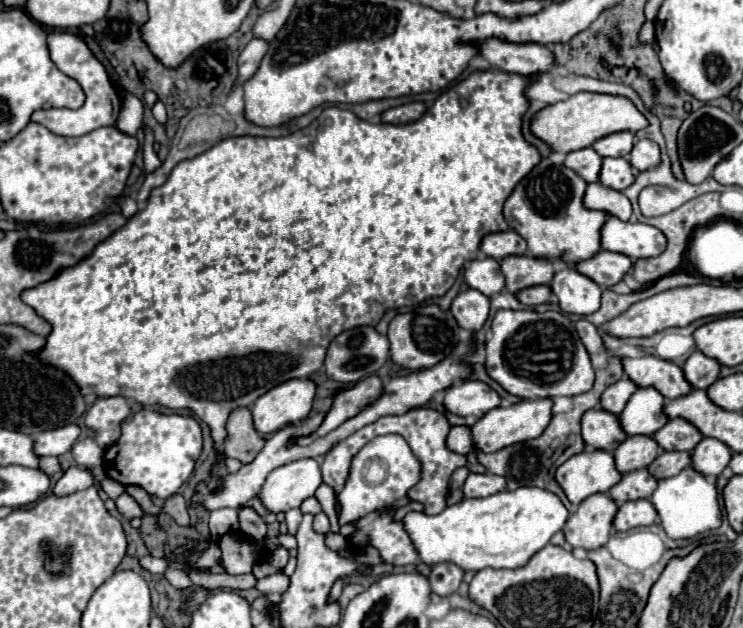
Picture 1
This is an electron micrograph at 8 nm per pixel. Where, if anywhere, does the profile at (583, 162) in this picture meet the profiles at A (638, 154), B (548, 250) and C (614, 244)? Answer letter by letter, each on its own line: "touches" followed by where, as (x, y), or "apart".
A: apart
B: touches (573, 170)
C: apart

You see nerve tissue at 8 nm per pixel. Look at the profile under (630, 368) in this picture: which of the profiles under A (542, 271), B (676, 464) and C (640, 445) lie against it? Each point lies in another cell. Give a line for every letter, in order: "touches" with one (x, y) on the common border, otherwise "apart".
A: apart
B: apart
C: apart

